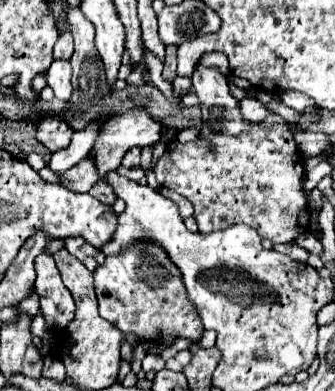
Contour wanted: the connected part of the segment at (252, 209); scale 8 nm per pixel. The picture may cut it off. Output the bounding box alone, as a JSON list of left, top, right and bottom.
[153,65,309,243]

